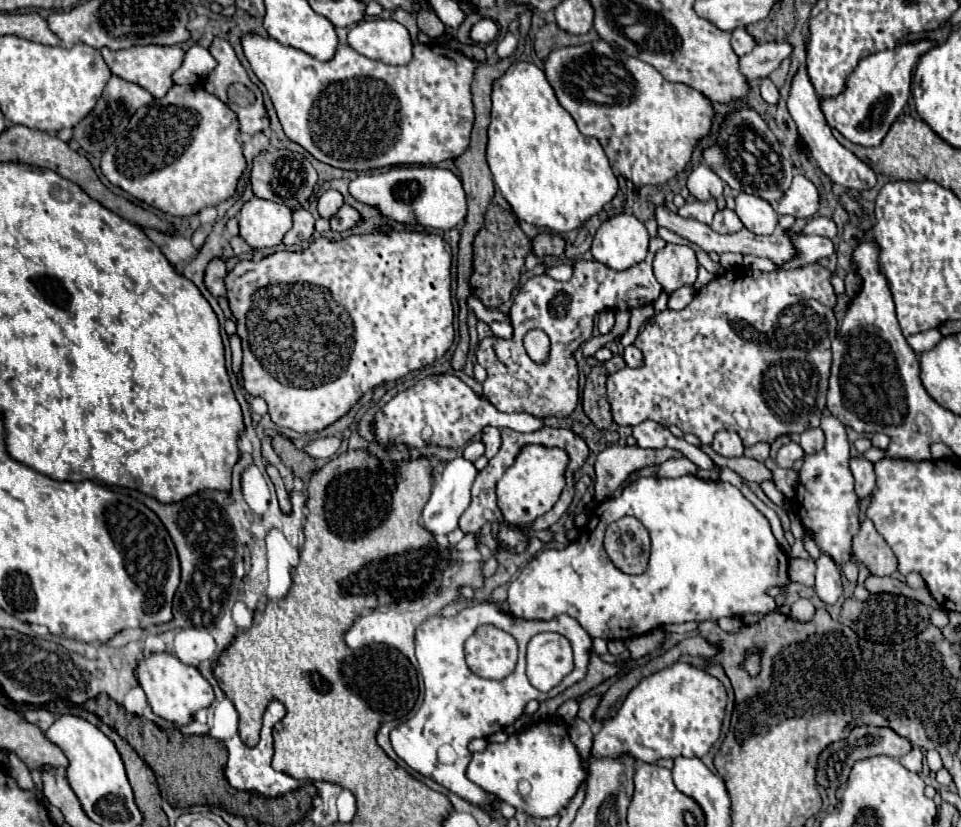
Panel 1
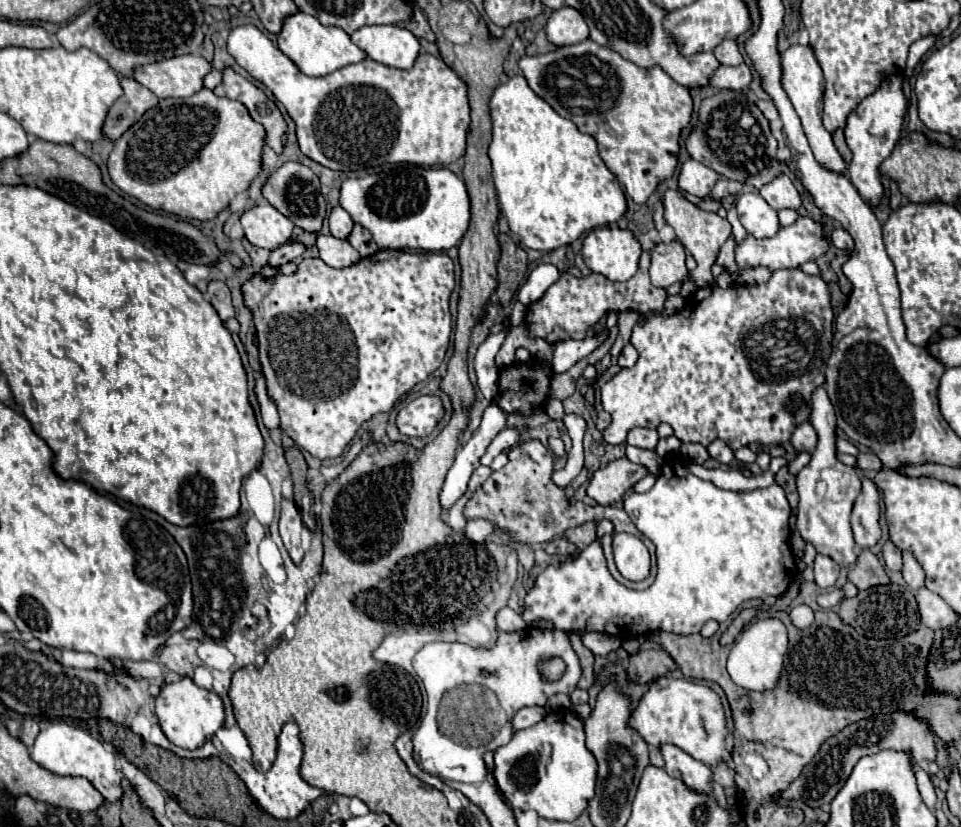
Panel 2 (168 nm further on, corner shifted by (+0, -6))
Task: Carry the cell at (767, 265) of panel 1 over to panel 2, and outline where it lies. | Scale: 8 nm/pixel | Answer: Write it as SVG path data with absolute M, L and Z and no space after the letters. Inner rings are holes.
M799 217L793 225L781 227L775 237L771 239L755 239L753 235L747 235L737 247L735 247L735 263L745 267L769 267L773 271L777 269L795 269L805 261L815 261L821 255L827 253L827 239L823 235L823 225L811 217Z

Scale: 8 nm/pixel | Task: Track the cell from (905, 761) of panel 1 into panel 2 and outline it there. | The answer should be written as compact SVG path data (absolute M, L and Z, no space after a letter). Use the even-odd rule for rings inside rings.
M915 765L915 775L917 775L917 785L919 785L919 791L921 791L921 799L923 803L929 807L929 809L935 809L935 801L937 801L937 795L935 795L935 787L929 779L929 775Z

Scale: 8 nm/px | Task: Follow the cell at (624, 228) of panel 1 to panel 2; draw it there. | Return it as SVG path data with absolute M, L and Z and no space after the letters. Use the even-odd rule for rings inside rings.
M619 227L593 229L581 249L585 265L611 281L627 281L637 273L641 245L631 231Z

